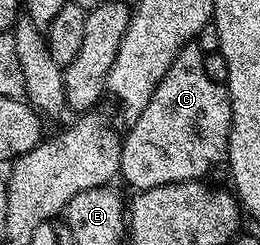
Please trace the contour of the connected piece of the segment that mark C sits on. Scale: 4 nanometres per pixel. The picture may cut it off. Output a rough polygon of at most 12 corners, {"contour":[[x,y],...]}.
{"contour":[[182,47],[124,132],[134,192],[204,180],[226,158],[229,89]]}

